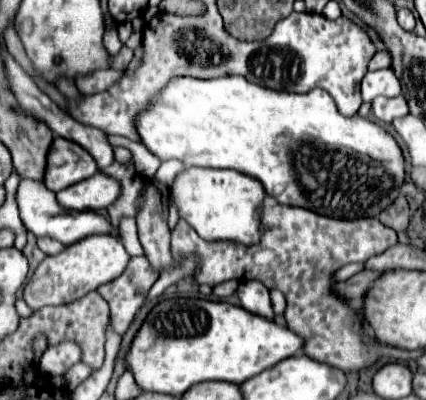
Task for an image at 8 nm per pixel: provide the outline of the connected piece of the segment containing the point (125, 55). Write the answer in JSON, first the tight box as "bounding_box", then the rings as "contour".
{"bounding_box":[110,47,134,69],"contour":[[[122,47],[122,51],[118,53],[118,55],[114,55],[114,57],[110,57],[110,63],[114,63],[114,67],[112,69],[126,69],[126,65],[130,63],[130,59],[134,57],[134,51],[130,49],[130,47]]]}

